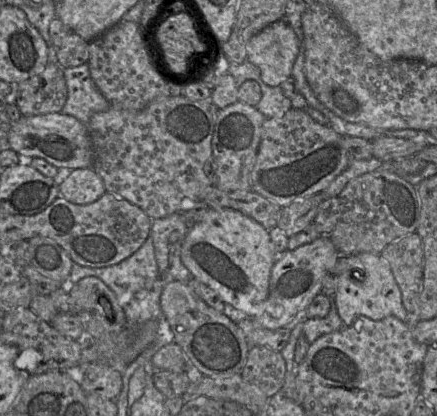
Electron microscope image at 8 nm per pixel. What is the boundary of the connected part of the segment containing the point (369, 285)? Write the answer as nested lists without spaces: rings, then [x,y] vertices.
[[[357,254],[358,271],[361,280],[353,278],[353,271],[346,270],[336,276],[336,292],[334,295],[338,315],[345,326],[350,326],[358,316],[365,316],[374,321],[394,316],[401,321],[406,321],[408,312],[403,306],[400,288],[394,278],[391,267],[380,254]]]

